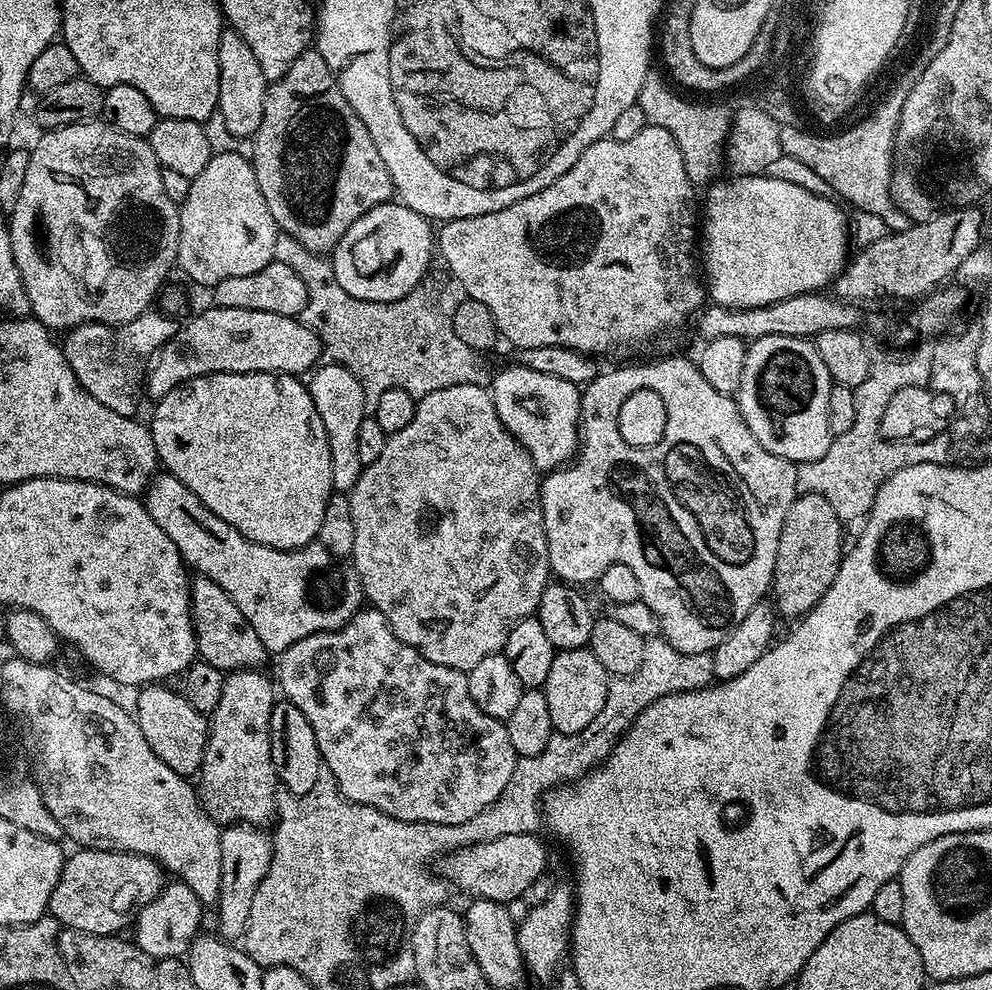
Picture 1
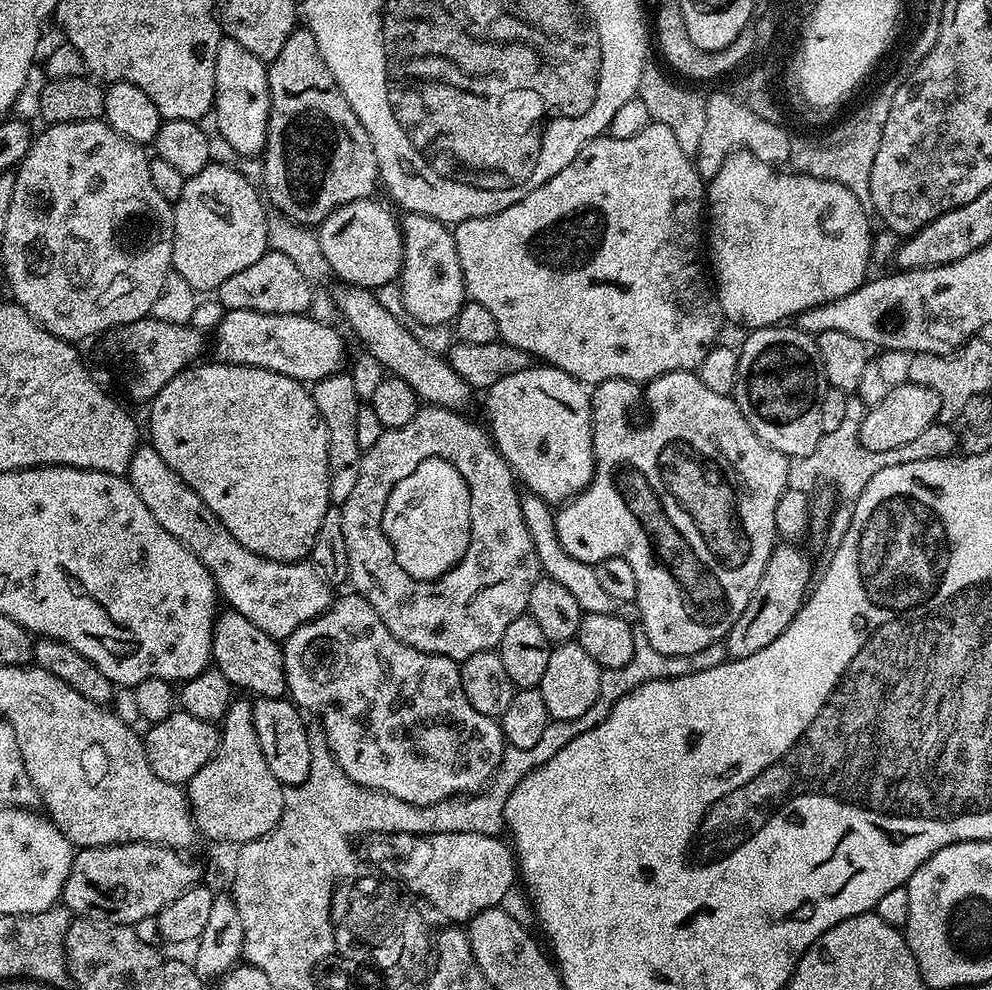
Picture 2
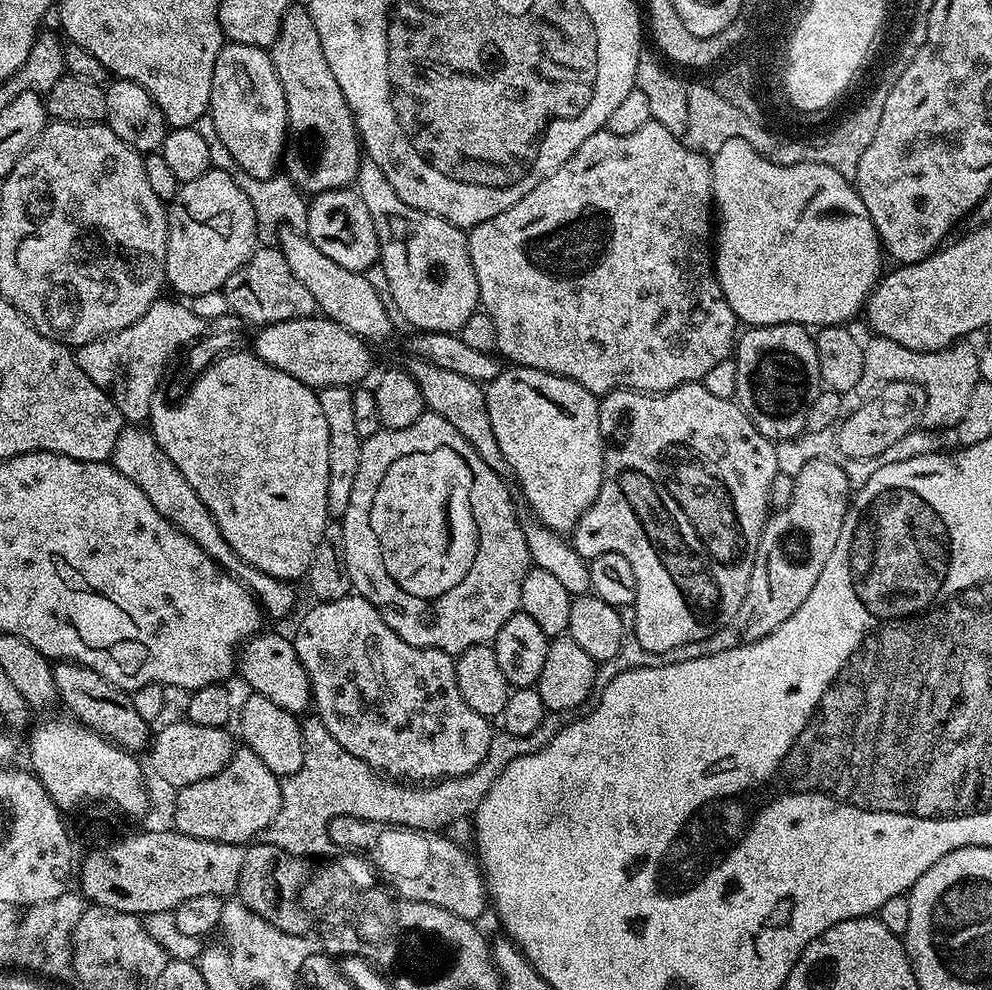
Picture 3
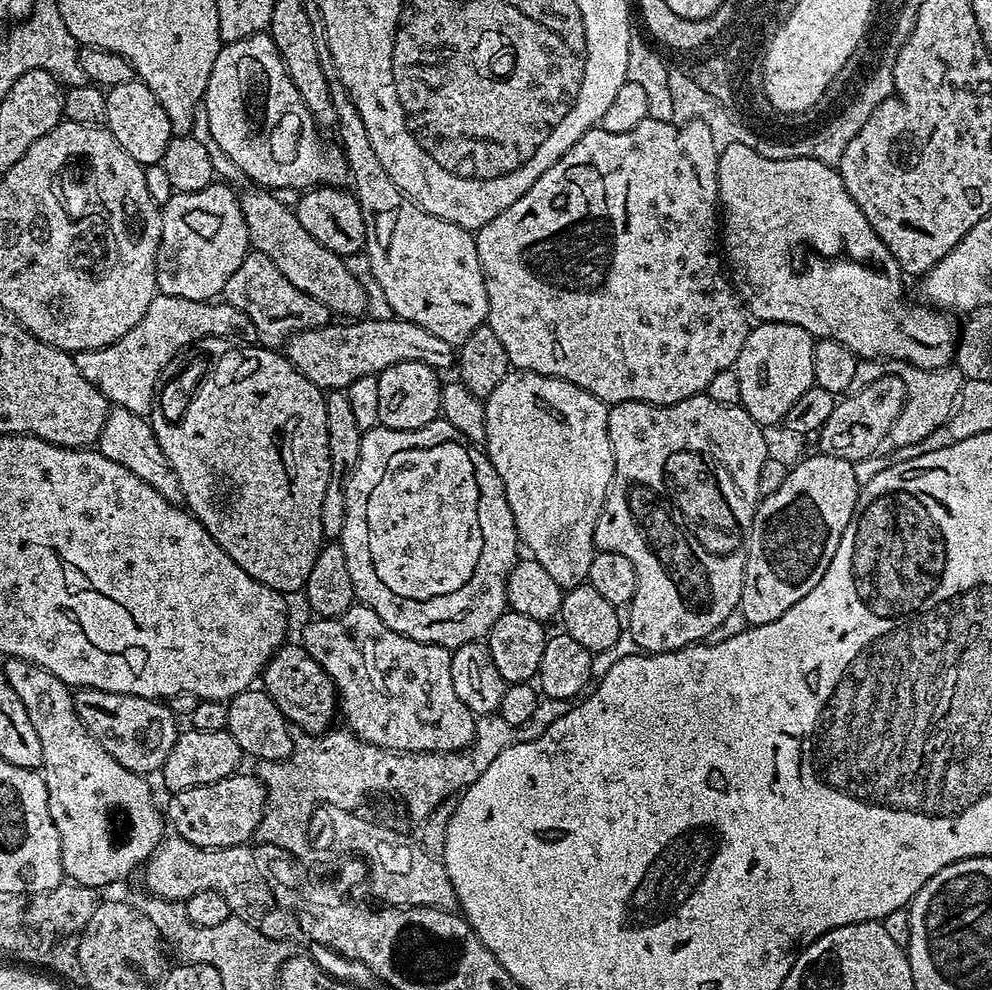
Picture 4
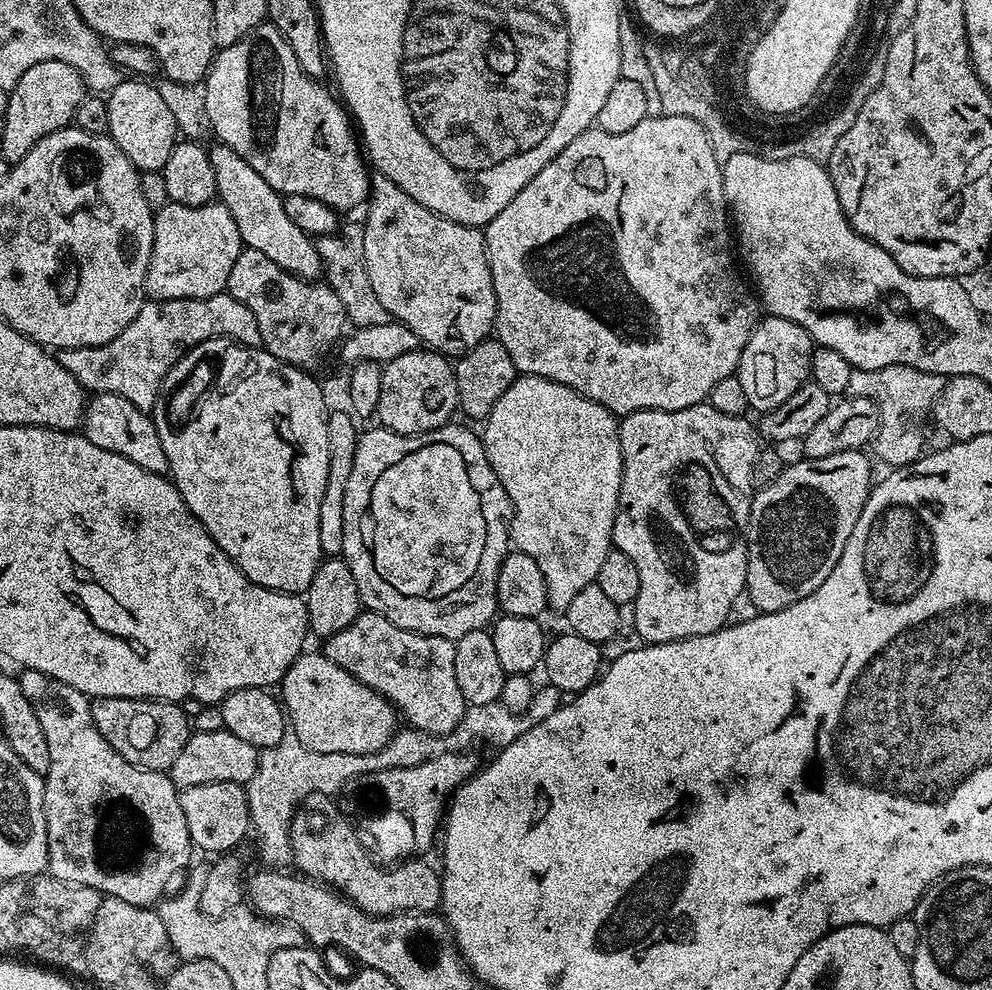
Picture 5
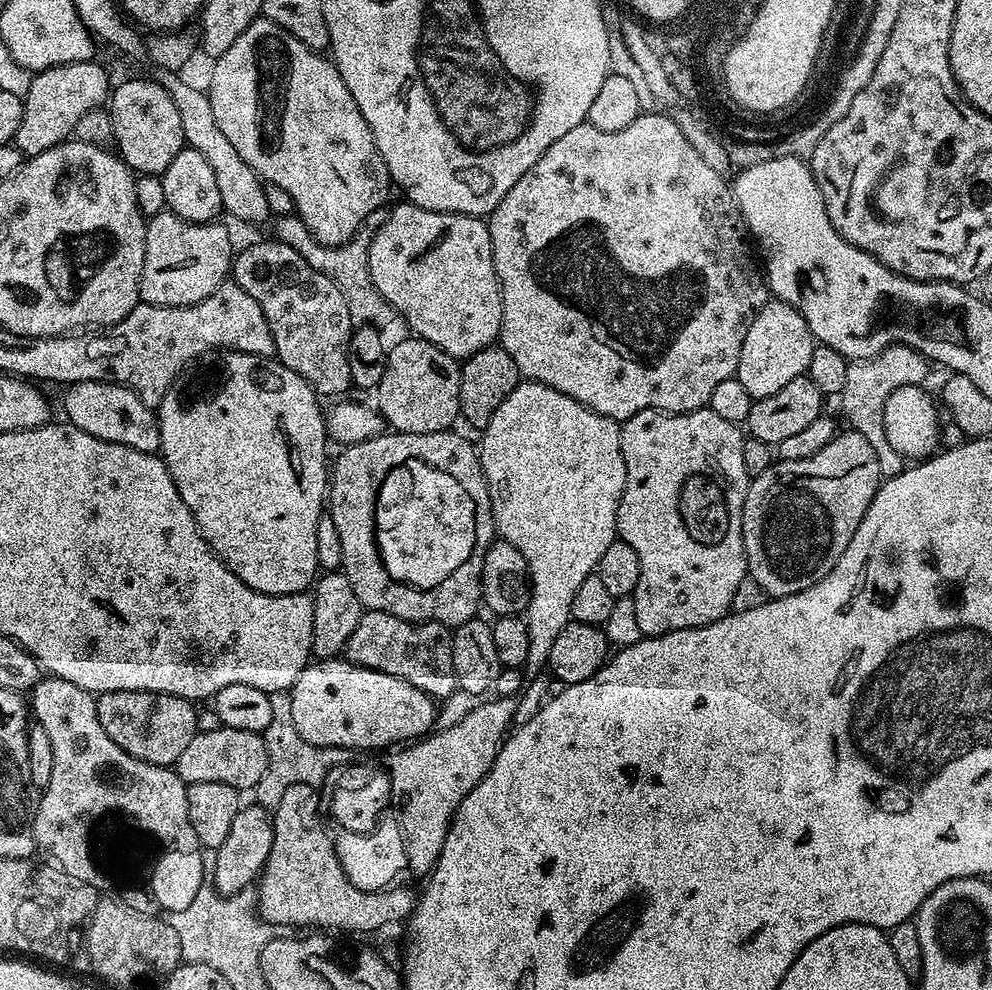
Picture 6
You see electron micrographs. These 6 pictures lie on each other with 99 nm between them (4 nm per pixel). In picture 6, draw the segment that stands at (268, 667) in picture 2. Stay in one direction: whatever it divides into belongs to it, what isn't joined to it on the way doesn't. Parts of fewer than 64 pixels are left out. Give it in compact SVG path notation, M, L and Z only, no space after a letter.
M347 658L330 660L317 659L298 674L290 690L290 714L298 734L306 742L319 748L384 748L403 745L405 742L416 742L429 735L438 724L438 704L433 697L427 696L418 686L410 686L394 674L370 670L352 663Z

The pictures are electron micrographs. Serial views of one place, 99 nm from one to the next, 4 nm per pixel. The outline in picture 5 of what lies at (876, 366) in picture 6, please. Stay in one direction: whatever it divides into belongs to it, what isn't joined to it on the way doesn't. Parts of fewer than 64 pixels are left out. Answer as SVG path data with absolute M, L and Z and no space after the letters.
M891 364L882 370L855 369L850 374L848 392L853 397L872 400L876 406L876 434L870 441L870 448L889 469L905 468L919 460L926 448L926 436L920 433L916 420L933 411L933 404L945 385L945 377L914 370L910 366Z

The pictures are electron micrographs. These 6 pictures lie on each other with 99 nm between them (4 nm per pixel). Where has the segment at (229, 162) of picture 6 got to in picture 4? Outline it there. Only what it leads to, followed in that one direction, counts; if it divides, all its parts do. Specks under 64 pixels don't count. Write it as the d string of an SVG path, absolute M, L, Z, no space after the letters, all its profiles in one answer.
M248 186L243 191L239 193L240 208L246 218L249 245L255 251L266 254L266 258L270 258L270 262L282 270L289 282L293 282L303 293L317 298L331 313L361 315L367 309L365 291L354 274L350 274L347 263L326 250L326 246L322 246L310 234L306 234L295 211L279 195L259 186Z

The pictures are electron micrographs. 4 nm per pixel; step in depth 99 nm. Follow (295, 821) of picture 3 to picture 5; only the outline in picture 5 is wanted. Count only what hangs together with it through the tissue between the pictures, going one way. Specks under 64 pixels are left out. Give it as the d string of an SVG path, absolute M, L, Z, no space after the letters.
M549 683L537 687L534 700L522 714L514 714L506 710L499 702L495 704L474 704L465 711L460 719L460 725L450 735L439 738L428 736L424 732L415 730L400 730L392 737L386 746L382 746L377 752L371 752L365 756L358 754L320 754L302 746L299 740L292 738L287 742L265 748L259 753L260 761L254 770L254 778L246 785L248 793L248 819L251 831L256 832L256 852L262 859L268 860L271 856L277 856L285 862L291 861L292 843L290 842L290 826L292 815L297 808L304 803L307 796L313 796L315 792L336 794L343 784L351 785L353 781L368 772L383 772L391 768L409 768L426 762L431 756L439 756L445 752L458 752L467 749L467 744L475 740L485 740L493 744L493 749L505 748L510 742L514 742L526 730L538 726L554 710L558 710L562 703L562 693Z

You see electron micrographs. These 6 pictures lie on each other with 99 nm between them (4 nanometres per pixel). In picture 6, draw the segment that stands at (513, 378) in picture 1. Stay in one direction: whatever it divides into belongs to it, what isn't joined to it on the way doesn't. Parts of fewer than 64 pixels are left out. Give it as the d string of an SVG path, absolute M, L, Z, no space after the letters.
M521 382L512 393L494 410L494 418L482 429L481 440L478 440L478 455L480 458L480 469L484 472L484 481L488 484L488 493L492 499L492 517L496 523L495 531L499 539L513 544L526 558L528 563L528 574L532 582L532 593L528 603L526 619L528 621L528 633L530 634L530 654L526 665L527 671L532 674L539 673L547 665L550 649L554 646L554 638L562 634L562 630L572 620L572 607L574 606L574 594L578 594L578 586L586 582L588 576L595 573L602 554L606 554L607 548L616 539L616 515L620 499L626 486L626 462L622 458L622 442L620 441L620 424L615 420L606 418L562 394L545 384L535 382Z

